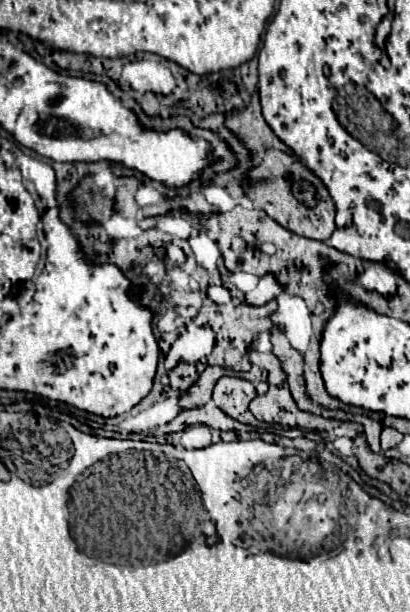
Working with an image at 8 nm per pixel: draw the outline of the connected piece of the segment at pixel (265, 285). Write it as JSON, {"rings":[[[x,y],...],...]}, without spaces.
{"rings":[[[265,274],[265,276],[261,276],[257,288],[247,292],[245,296],[247,296],[249,304],[267,304],[269,300],[275,300],[283,290],[285,290],[283,284],[273,274]]]}

